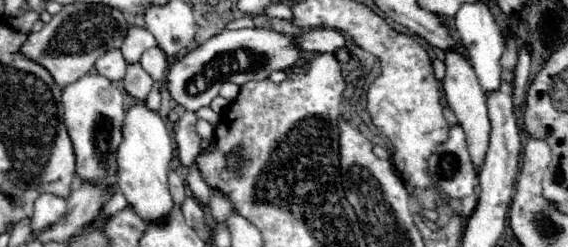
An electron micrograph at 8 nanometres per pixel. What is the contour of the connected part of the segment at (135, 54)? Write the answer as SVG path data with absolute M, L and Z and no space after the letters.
M131 27L127 33L127 39L121 47L121 53L123 53L127 65L135 65L135 63L139 63L143 51L149 47L155 47L155 45L157 45L157 39L147 29Z

